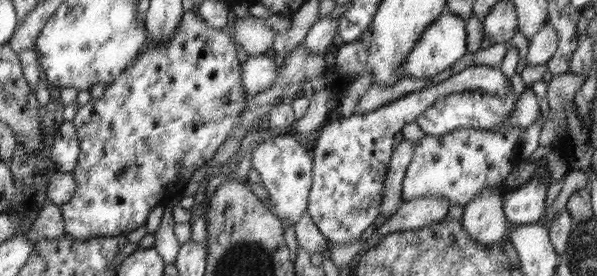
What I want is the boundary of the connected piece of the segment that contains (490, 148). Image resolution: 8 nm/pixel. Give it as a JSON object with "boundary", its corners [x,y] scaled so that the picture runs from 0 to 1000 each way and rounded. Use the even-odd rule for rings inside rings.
{"boundary":[[[889,312],[866,355],[863,395],[851,417],[849,467],[769,467],[744,493],[715,489],[695,507],[692,576],[673,667],[673,728],[700,717],[737,717],[754,743],[779,750],[807,688],[846,681],[846,652],[856,612],[874,576],[866,562],[873,482],[905,431],[905,366]]]}

